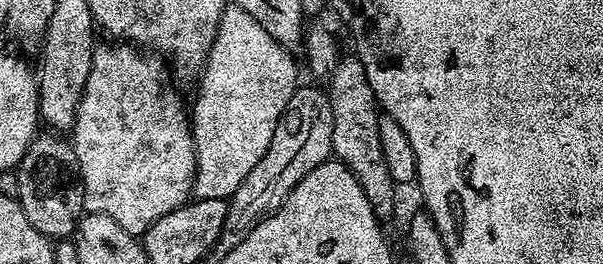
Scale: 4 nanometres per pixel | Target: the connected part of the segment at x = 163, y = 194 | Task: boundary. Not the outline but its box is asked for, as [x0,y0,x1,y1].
[70,42,196,238]

